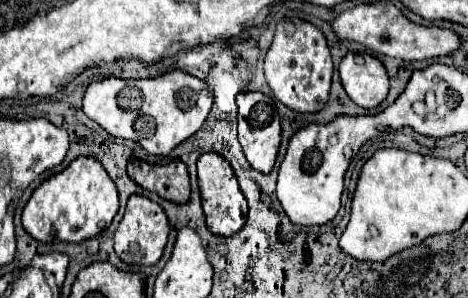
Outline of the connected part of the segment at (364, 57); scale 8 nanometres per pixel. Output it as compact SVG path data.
M348 53L340 63L340 79L348 97L366 109L378 107L388 95L388 73L368 53Z

